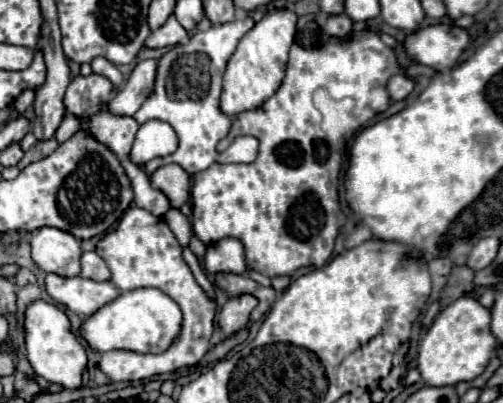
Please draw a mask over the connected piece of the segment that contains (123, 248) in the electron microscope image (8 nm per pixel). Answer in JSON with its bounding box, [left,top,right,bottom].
[96,207,216,381]

